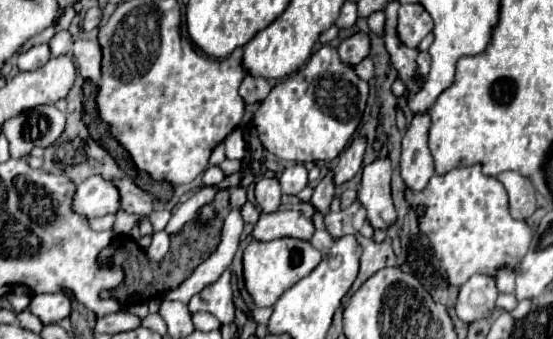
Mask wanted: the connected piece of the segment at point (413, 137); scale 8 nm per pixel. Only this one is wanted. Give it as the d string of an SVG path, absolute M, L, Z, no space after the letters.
M415 115L403 137L401 177L411 191L423 191L435 173L433 157L427 147L429 123L429 115Z

